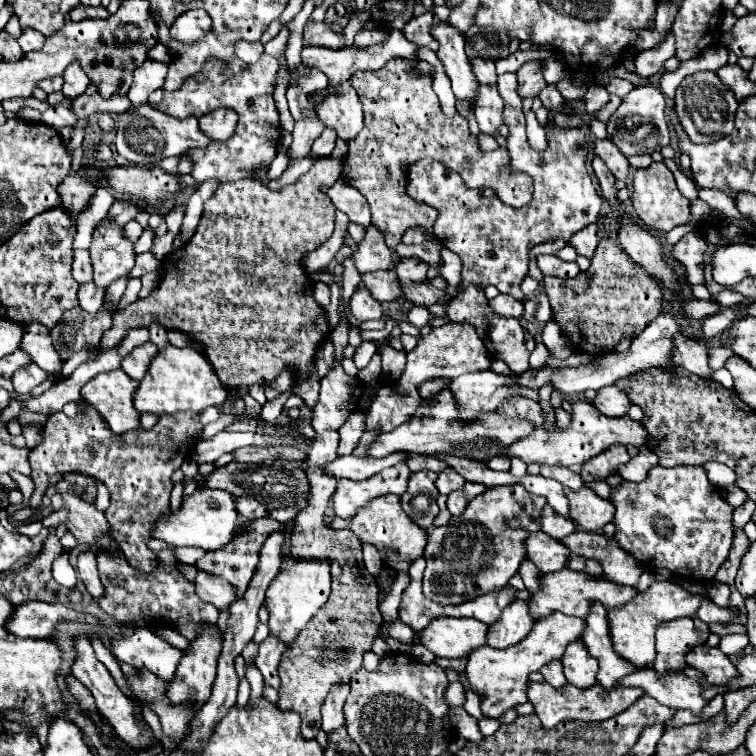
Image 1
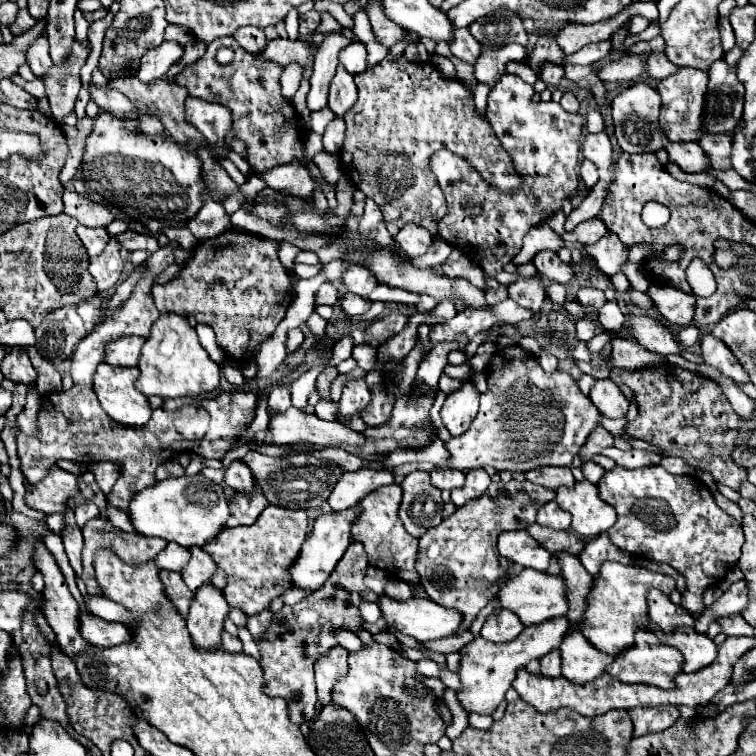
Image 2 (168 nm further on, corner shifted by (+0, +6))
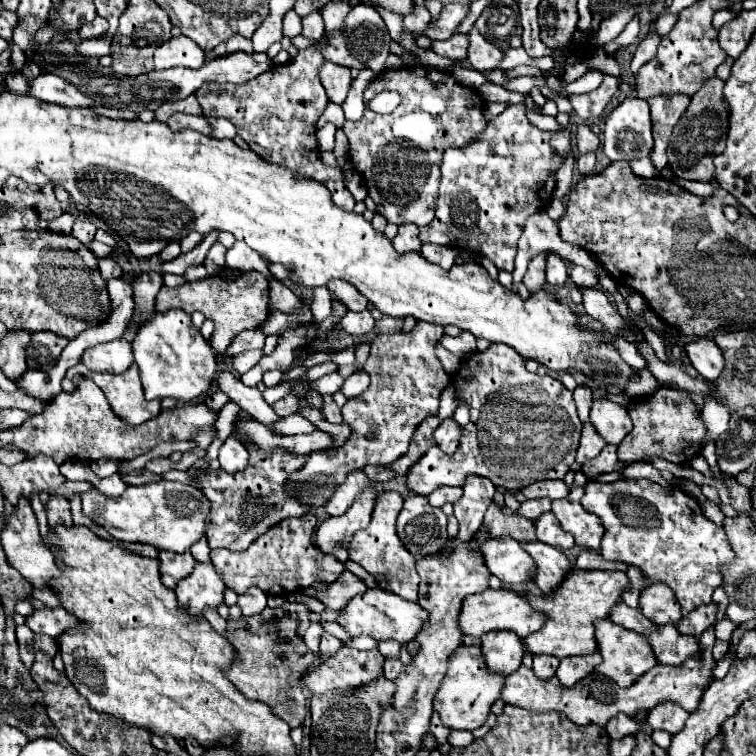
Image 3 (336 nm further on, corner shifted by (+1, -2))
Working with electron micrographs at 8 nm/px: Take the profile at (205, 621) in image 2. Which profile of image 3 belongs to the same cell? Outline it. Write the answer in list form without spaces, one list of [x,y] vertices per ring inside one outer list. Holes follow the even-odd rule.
[[[197,561],[191,575],[181,579],[175,587],[181,607],[187,607],[191,615],[203,615],[205,607],[217,609],[223,601],[223,577],[215,571],[215,565]]]

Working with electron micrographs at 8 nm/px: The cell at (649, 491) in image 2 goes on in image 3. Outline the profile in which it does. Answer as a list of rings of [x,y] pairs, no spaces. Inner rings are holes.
[[[647,479],[637,481],[615,481],[615,483],[599,483],[589,481],[585,485],[585,495],[581,499],[583,507],[597,515],[603,521],[605,535],[601,543],[601,555],[609,561],[623,561],[627,565],[637,567],[645,577],[645,587],[655,583],[669,585],[679,599],[681,613],[689,615],[699,605],[711,603],[713,591],[721,585],[721,573],[719,565],[731,563],[735,559],[735,553],[729,547],[727,535],[723,527],[709,521],[697,502],[675,485],[659,485]]]

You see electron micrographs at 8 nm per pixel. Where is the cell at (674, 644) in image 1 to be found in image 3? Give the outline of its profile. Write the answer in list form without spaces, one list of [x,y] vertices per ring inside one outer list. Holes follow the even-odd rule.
[[[651,585],[641,593],[639,599],[641,613],[657,625],[677,623],[681,619],[681,609],[675,593],[667,585]]]

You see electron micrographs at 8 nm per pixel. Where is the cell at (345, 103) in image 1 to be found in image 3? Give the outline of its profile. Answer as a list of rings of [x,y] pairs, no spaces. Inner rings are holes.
[[[323,61],[323,67],[319,69],[319,77],[321,77],[321,83],[323,83],[325,91],[327,91],[329,101],[341,105],[345,101],[345,97],[347,97],[351,81],[353,81],[351,71],[347,67]]]

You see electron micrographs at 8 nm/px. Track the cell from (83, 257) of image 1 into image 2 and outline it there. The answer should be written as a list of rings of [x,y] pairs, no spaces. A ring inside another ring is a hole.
[[[78,225],[76,227],[76,233],[80,237],[80,241],[84,243],[90,259],[94,259],[96,255],[102,253],[102,249],[106,247],[106,243],[110,241],[110,235],[106,229],[102,227],[96,227],[96,229],[90,229],[90,227],[84,227],[84,225]]]

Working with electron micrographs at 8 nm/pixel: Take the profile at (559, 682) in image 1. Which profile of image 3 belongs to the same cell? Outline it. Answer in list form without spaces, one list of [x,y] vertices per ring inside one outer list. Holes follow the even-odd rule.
[[[545,653],[533,655],[533,673],[539,679],[551,679],[557,667],[559,667],[559,659],[555,655],[545,655]]]

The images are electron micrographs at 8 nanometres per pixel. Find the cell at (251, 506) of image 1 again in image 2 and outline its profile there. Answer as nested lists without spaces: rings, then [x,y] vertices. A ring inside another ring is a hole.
[[[234,461],[226,471],[226,485],[236,493],[250,495],[254,491],[254,477],[242,461]]]

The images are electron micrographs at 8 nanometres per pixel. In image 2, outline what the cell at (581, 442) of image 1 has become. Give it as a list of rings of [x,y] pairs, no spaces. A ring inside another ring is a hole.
[[[510,345],[492,357],[488,365],[488,389],[480,397],[480,411],[464,435],[450,439],[446,443],[446,449],[450,451],[450,461],[440,469],[468,471],[490,465],[496,471],[508,469],[514,473],[514,471],[530,471],[540,465],[570,467],[574,455],[588,441],[588,435],[598,425],[600,425],[600,411],[596,411],[590,397],[580,391],[580,387],[568,373],[556,371],[552,375],[546,375],[538,365],[536,357],[532,357],[518,345]]]

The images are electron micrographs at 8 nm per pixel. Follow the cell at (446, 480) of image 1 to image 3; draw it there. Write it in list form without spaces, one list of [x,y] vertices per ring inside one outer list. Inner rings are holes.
[[[439,487],[427,499],[431,507],[443,507],[443,503],[455,503],[463,495],[461,487]]]

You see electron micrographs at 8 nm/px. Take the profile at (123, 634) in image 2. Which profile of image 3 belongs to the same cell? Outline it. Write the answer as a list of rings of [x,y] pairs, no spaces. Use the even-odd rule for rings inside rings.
[[[55,607],[55,609],[37,609],[31,615],[25,617],[25,625],[33,633],[45,633],[49,637],[59,637],[63,631],[71,627],[79,627],[77,619],[69,615],[65,609]]]

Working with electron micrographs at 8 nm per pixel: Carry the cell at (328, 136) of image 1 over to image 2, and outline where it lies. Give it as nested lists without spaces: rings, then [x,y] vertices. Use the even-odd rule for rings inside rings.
[[[324,107],[324,109],[320,109],[320,111],[314,111],[314,113],[312,113],[312,131],[318,133],[318,135],[322,135],[324,129],[326,129],[326,125],[328,125],[332,119],[334,119],[334,113],[332,113],[330,107]]]

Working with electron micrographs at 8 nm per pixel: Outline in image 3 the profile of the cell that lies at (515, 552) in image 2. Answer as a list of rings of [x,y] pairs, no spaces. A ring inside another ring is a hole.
[[[511,535],[487,539],[483,543],[471,539],[467,541],[467,547],[471,547],[471,551],[479,551],[491,575],[499,577],[505,583],[513,583],[513,585],[523,583],[531,579],[535,571],[535,563],[531,555],[527,555],[521,549],[519,541],[511,539]]]

